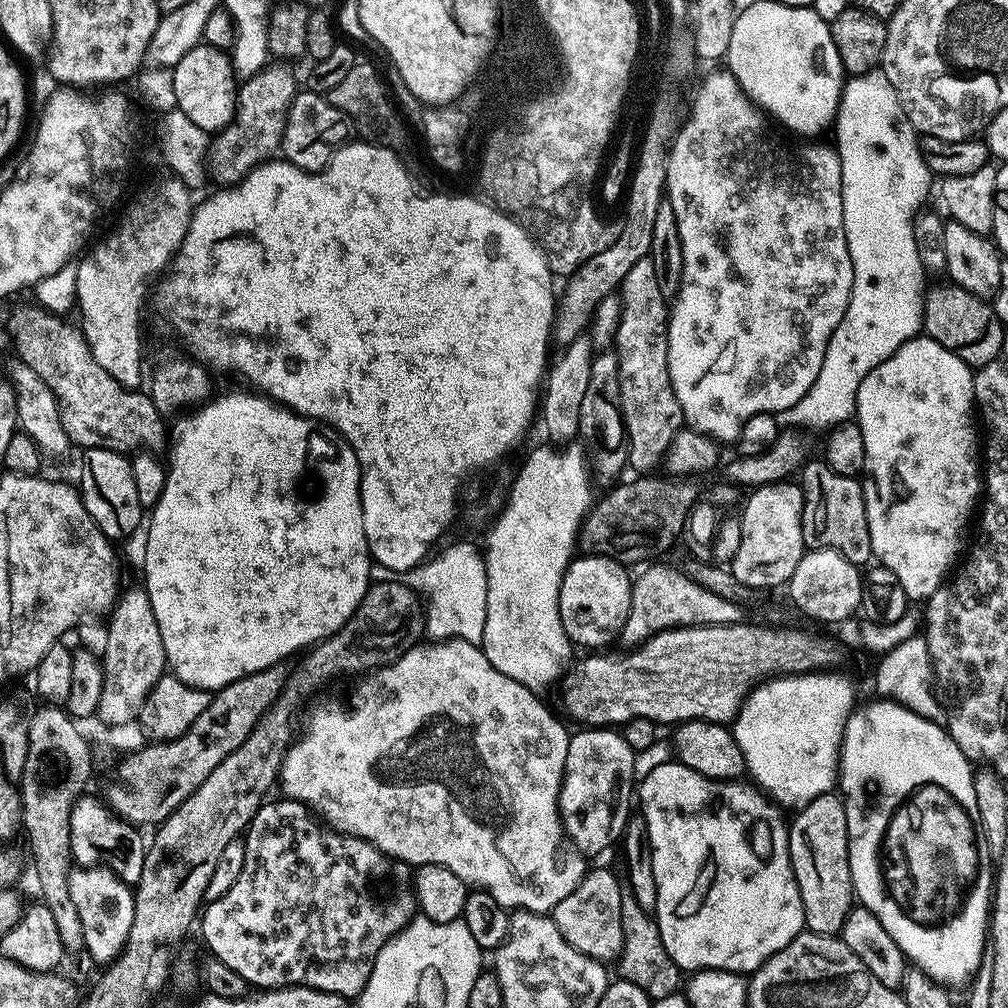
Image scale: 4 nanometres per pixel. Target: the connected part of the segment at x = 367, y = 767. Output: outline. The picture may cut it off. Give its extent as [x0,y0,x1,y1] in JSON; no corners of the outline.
[279,638,586,913]

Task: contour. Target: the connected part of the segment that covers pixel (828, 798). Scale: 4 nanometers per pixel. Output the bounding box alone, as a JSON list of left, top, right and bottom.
[788,791,854,936]

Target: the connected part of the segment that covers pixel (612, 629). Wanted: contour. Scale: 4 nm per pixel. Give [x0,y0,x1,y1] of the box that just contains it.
[560,554,632,650]

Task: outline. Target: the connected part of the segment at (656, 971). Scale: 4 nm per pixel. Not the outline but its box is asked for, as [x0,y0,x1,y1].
[618,890,682,1002]

